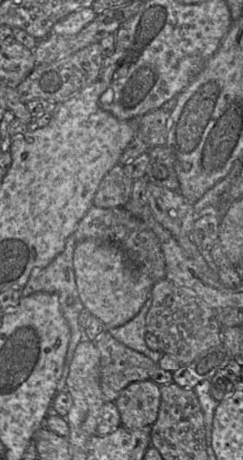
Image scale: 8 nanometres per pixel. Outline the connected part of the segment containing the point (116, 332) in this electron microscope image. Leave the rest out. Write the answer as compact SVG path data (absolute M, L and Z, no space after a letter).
M151 296L147 299L139 313L128 323L107 332L126 347L143 354L158 365L163 353L150 350L145 343L146 315L152 305Z

